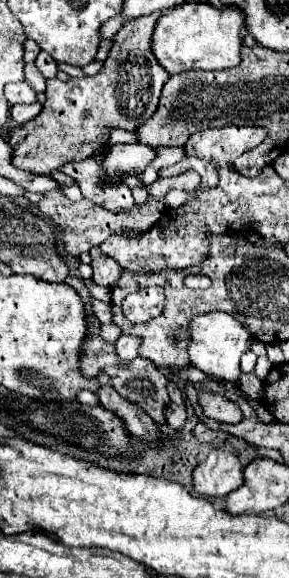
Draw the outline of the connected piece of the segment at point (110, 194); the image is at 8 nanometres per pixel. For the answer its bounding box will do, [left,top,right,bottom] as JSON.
[60,158,132,210]

